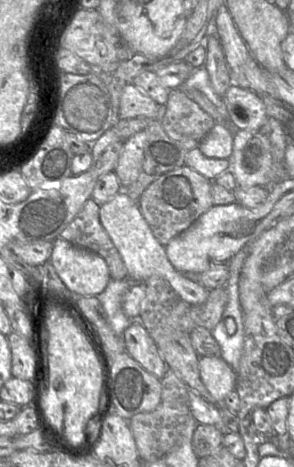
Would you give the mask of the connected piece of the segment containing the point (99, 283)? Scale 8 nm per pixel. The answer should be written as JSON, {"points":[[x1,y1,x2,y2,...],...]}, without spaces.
{"points":[[60,238,53,243,50,262,61,281,75,295,98,296,111,279,101,256]]}

